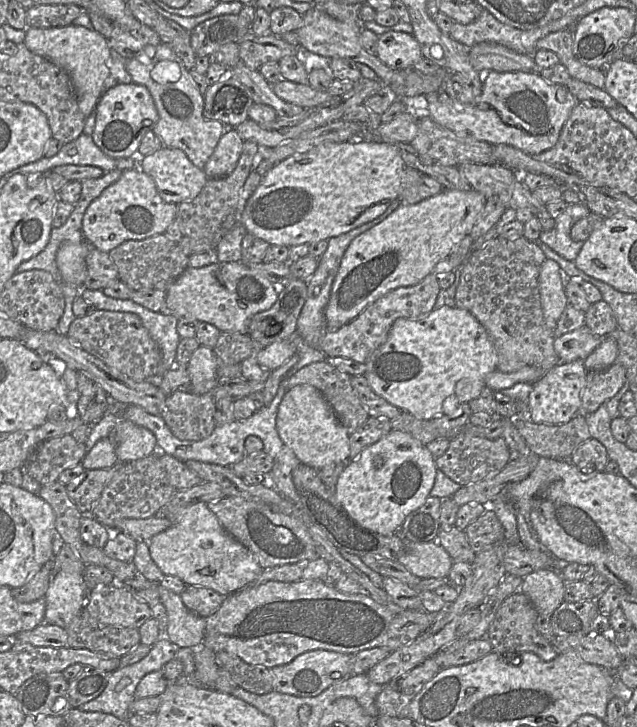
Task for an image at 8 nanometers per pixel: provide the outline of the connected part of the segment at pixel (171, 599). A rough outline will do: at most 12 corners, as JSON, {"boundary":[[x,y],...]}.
{"boundary":[[157,584],[166,632],[180,648],[199,646],[205,618]]}

